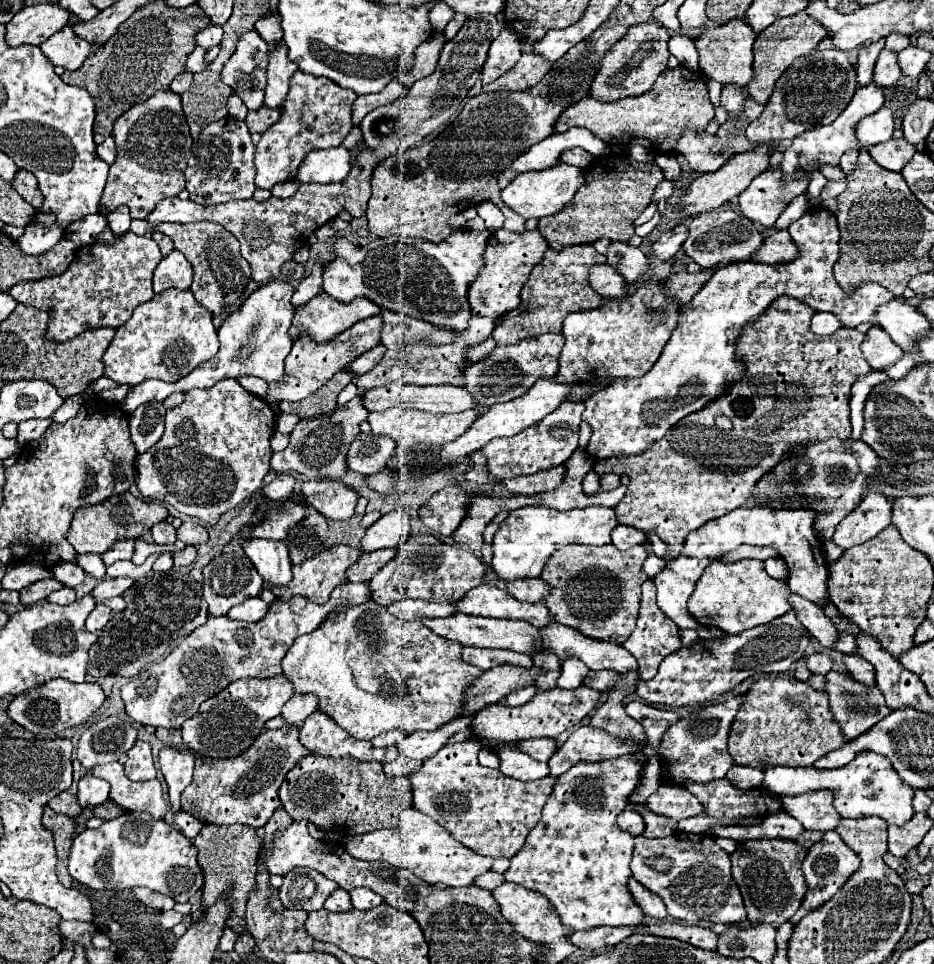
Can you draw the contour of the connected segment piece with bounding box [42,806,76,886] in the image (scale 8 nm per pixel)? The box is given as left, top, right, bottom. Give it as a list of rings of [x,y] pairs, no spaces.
[[[48,806],[44,808],[42,822],[54,834],[54,840],[56,840],[56,852],[58,852],[56,872],[58,872],[58,880],[64,886],[72,886],[72,878],[68,874],[68,852],[70,852],[70,844],[72,844],[74,832],[76,832],[76,822],[74,822],[74,818],[68,818],[64,814],[56,814]]]

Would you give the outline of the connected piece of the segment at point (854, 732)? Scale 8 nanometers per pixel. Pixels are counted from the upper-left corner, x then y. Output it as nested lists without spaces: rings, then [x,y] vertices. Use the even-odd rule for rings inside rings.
[[[834,670],[828,672],[824,692],[828,694],[828,704],[830,704],[830,710],[832,710],[832,718],[840,726],[840,732],[842,732],[846,742],[858,738],[860,734],[870,730],[874,724],[878,724],[882,718],[886,718],[892,712],[886,706],[886,700],[884,700],[878,686],[864,686],[848,674],[840,674],[840,672],[834,672]]]

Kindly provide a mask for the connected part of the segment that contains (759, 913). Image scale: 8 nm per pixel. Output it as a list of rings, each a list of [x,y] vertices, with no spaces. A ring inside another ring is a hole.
[[[758,838],[758,840],[746,840],[738,842],[736,850],[730,854],[732,858],[732,878],[736,880],[744,906],[748,912],[750,924],[768,922],[772,926],[782,926],[788,922],[794,912],[800,908],[802,898],[806,894],[806,880],[802,876],[802,862],[806,858],[806,848],[798,846],[794,840],[782,840],[782,838]]]

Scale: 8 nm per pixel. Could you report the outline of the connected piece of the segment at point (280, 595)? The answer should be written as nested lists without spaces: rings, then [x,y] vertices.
[[[334,544],[332,548],[326,548],[322,550],[320,554],[316,554],[314,558],[310,560],[304,560],[296,566],[292,566],[292,580],[286,584],[286,586],[274,586],[274,594],[278,600],[286,600],[294,594],[300,594],[304,598],[308,598],[310,602],[316,602],[316,604],[326,604],[334,586],[346,582],[346,570],[362,556],[362,550],[358,548],[352,548],[352,546],[346,546],[346,544]]]

